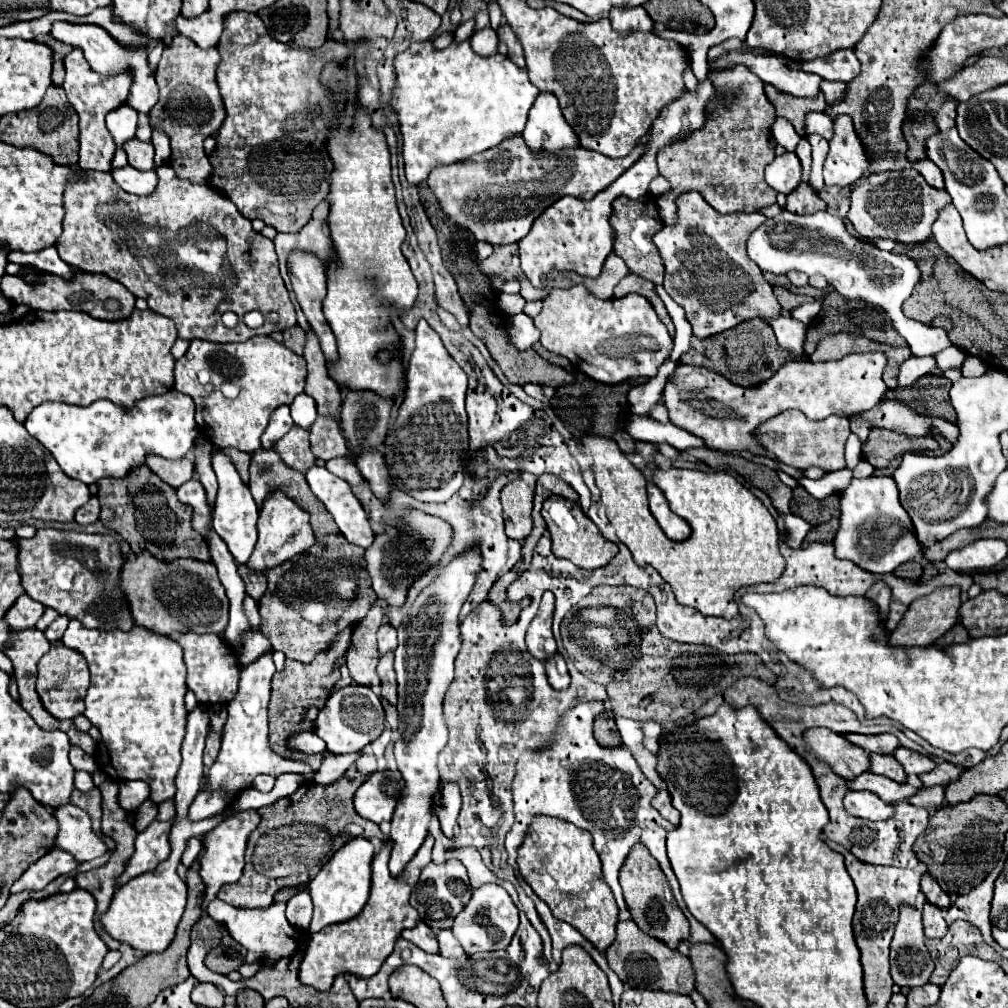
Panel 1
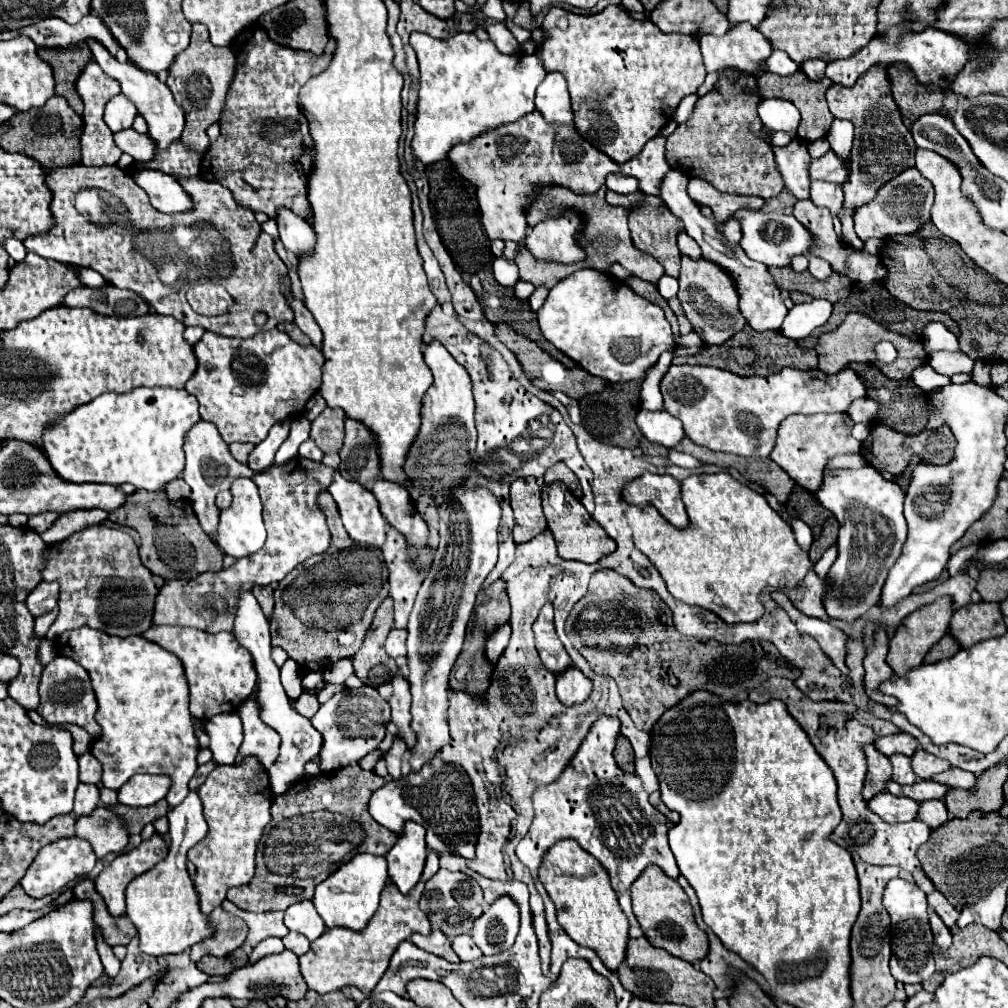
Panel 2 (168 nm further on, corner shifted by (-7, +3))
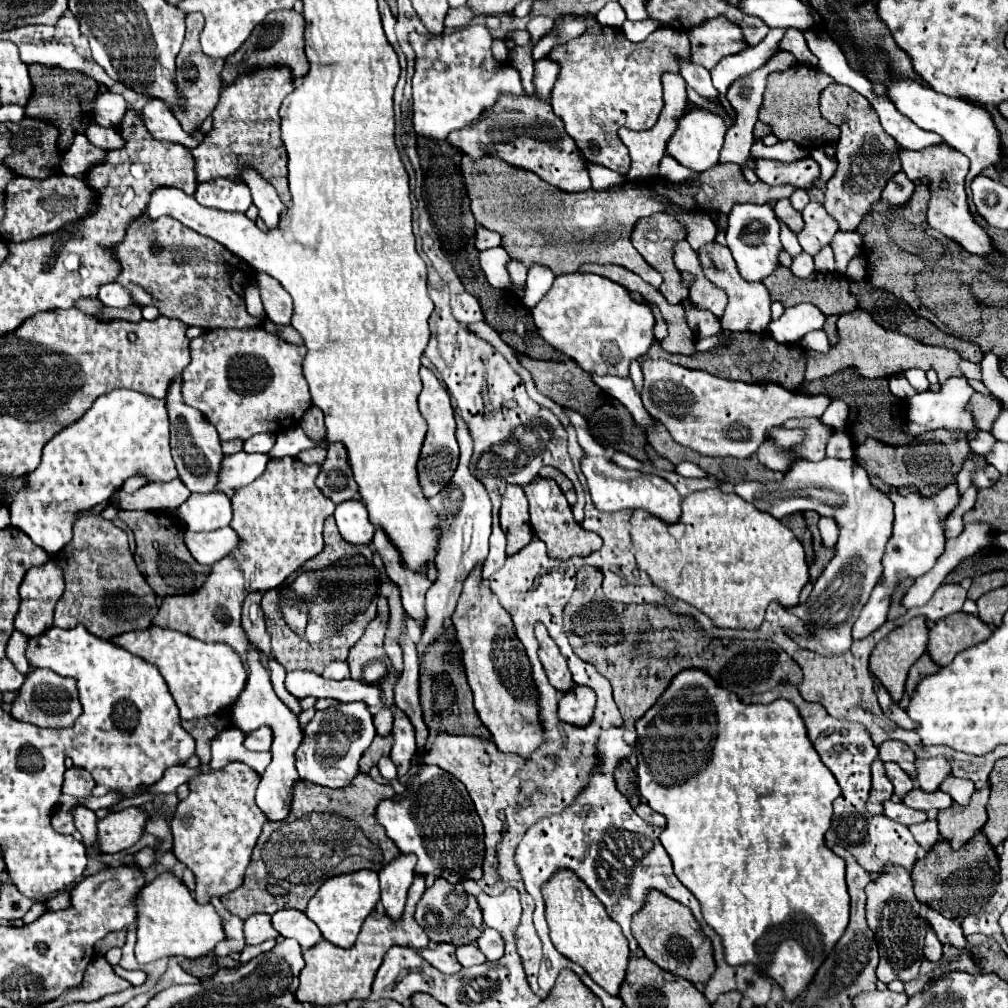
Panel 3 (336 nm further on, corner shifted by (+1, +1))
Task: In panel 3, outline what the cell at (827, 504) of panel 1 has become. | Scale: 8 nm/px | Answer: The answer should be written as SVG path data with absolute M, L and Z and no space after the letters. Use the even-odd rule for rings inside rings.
M792 513L788 517L782 519L782 523L796 535L796 539L802 543L804 551L806 551L806 559L808 563L812 563L814 559L814 551L812 551L812 537L810 537L810 531L806 527L806 521L804 521L804 515L802 513Z

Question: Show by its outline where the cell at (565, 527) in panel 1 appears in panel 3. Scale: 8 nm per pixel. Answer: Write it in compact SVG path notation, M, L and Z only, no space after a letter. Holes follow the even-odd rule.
M536 477L530 485L524 487L524 493L526 493L528 501L530 501L530 525L532 525L534 533L536 533L536 537L546 543L548 555L552 559L566 561L570 557L588 557L590 553L594 553L594 551L598 551L602 547L602 539L596 533L586 531L580 523L574 521L572 509L568 505L564 493L556 485L556 481Z

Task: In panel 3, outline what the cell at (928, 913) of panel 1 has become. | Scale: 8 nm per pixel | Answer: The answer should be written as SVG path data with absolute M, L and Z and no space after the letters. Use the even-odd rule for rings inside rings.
M928 929L926 933L926 945L924 945L924 957L928 961L938 961L942 957L942 943L938 941L936 933L932 929Z

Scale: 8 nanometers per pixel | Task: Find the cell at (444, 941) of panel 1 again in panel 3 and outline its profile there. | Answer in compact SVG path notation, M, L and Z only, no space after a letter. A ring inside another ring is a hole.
M468 943L468 945L460 945L456 947L456 959L462 967L472 967L472 965L480 965L484 963L484 955L480 953L480 949L474 945L474 943Z

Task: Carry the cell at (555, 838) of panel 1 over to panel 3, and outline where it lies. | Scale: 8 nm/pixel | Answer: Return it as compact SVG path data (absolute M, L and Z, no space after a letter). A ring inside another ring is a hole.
M558 869L542 885L542 895L554 947L574 963L582 965L588 975L610 995L618 995L620 983L624 981L626 963L630 959L628 941L622 935L620 925L608 917L606 907L600 905L600 899L586 887L586 883L582 883L582 879L574 871Z

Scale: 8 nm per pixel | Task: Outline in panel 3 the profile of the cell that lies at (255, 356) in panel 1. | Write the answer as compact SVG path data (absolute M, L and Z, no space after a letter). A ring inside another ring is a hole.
M216 329L204 331L190 341L192 363L182 373L182 399L186 405L204 413L216 427L222 441L250 439L256 433L280 433L300 423L304 411L310 407L310 391L302 373L306 347L286 343L266 329Z

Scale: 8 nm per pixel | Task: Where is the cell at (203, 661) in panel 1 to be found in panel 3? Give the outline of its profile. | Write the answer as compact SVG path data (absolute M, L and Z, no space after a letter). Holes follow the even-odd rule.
M148 627L144 631L132 631L132 633L124 633L124 635L118 635L112 643L124 647L126 651L142 657L144 661L156 665L162 673L162 677L166 679L168 687L170 687L170 693L180 709L180 717L182 719L204 719L204 717L210 717L226 707L230 707L242 693L244 689L244 683L246 683L246 669L244 669L244 663L240 659L240 655L228 645L228 643L204 643L200 639L194 639L194 637L188 637L180 631L174 631L174 629L164 629L164 627Z

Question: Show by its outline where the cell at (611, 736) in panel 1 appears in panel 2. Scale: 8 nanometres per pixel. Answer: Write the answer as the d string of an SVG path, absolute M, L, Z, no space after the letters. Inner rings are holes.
M624 735L618 737L616 749L614 749L614 759L622 771L634 773L634 751L630 747L630 741Z

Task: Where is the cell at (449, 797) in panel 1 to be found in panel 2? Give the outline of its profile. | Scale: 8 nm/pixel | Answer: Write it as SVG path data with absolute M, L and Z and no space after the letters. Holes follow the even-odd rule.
M439 754L420 771L406 775L404 783L388 781L384 787L374 791L370 799L370 815L396 835L404 831L406 821L418 821L426 827L426 847L438 855L454 853L466 859L476 857L474 849L480 823L470 777L460 765L444 763Z

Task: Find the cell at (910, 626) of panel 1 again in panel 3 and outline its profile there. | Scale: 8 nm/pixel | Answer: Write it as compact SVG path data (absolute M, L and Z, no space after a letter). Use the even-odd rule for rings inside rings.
M914 617L908 623L896 627L894 631L890 631L872 651L870 655L870 671L876 679L882 681L882 685L888 689L888 693L892 695L892 699L898 703L904 695L904 685L906 685L906 677L908 677L908 669L916 663L916 659L926 651L928 645L928 623L924 617Z

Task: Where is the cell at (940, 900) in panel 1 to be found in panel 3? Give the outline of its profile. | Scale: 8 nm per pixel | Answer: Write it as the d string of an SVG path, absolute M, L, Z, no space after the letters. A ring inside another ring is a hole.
M928 909L926 919L928 919L928 923L932 925L932 929L936 931L936 935L938 935L938 939L942 943L948 943L948 945L954 945L958 949L964 949L966 937L964 937L960 925L956 925L952 919L946 919L944 915L940 915L934 909Z

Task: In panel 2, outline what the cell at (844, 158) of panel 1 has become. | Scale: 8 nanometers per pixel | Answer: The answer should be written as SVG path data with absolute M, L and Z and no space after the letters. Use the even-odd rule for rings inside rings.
M828 151L820 161L812 161L808 167L810 179L822 179L822 181L834 181L834 183L844 183L848 177L848 165L844 165L834 151Z

